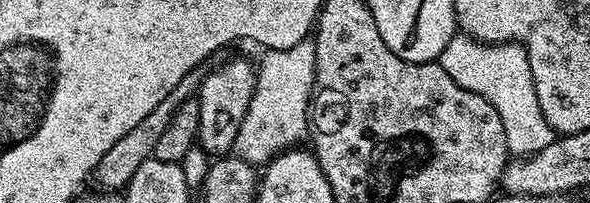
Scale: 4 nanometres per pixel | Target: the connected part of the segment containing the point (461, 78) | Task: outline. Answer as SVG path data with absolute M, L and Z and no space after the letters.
M464 33L450 35L447 45L441 50L441 67L447 69L451 81L479 93L499 113L503 121L503 133L507 133L507 149L510 156L534 155L539 149L551 145L555 133L539 109L539 97L535 97L535 81L531 77L531 61L527 61L525 48L519 43L480 43Z

